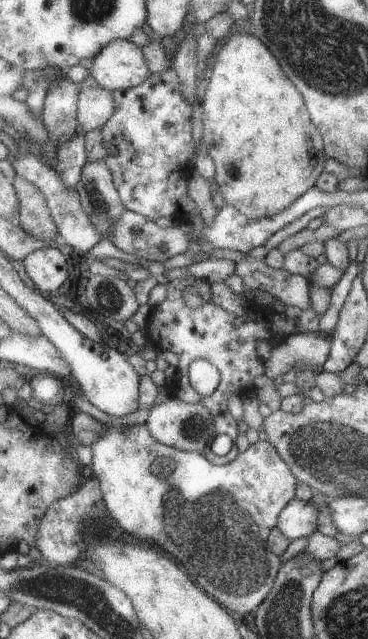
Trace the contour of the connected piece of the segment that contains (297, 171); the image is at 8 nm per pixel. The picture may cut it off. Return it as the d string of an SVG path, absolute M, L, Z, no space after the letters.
M251 33L245 35L233 35L227 38L225 44L215 52L216 58L212 66L212 73L208 79L208 85L205 88L204 96L200 98L202 108L202 144L208 149L212 162L215 166L215 175L213 180L218 184L219 193L223 202L227 205L238 209L242 214L250 219L261 219L275 215L277 212L288 208L299 196L302 196L306 189L315 186L318 175L322 173L326 156L323 151L323 140L321 139L318 129L310 122L310 117L306 108L304 108L304 100L298 94L298 90L290 84L290 80L282 72L280 65L273 54Z

